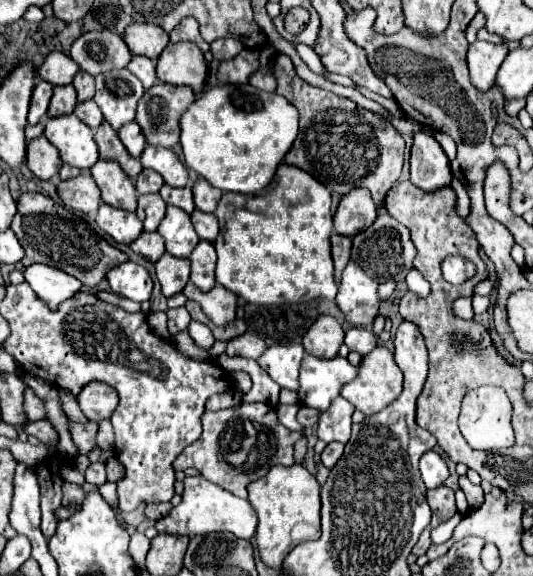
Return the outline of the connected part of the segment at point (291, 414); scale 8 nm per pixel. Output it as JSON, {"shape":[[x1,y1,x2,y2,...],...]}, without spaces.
{"shape":[[277,404,275,406,275,410,277,410,277,416,279,416,279,420,289,428,289,430,297,430,297,432,303,432,303,428,295,422,295,414,297,414,297,410,299,410,299,406,297,404,291,404,291,406,283,406,283,404]]}

